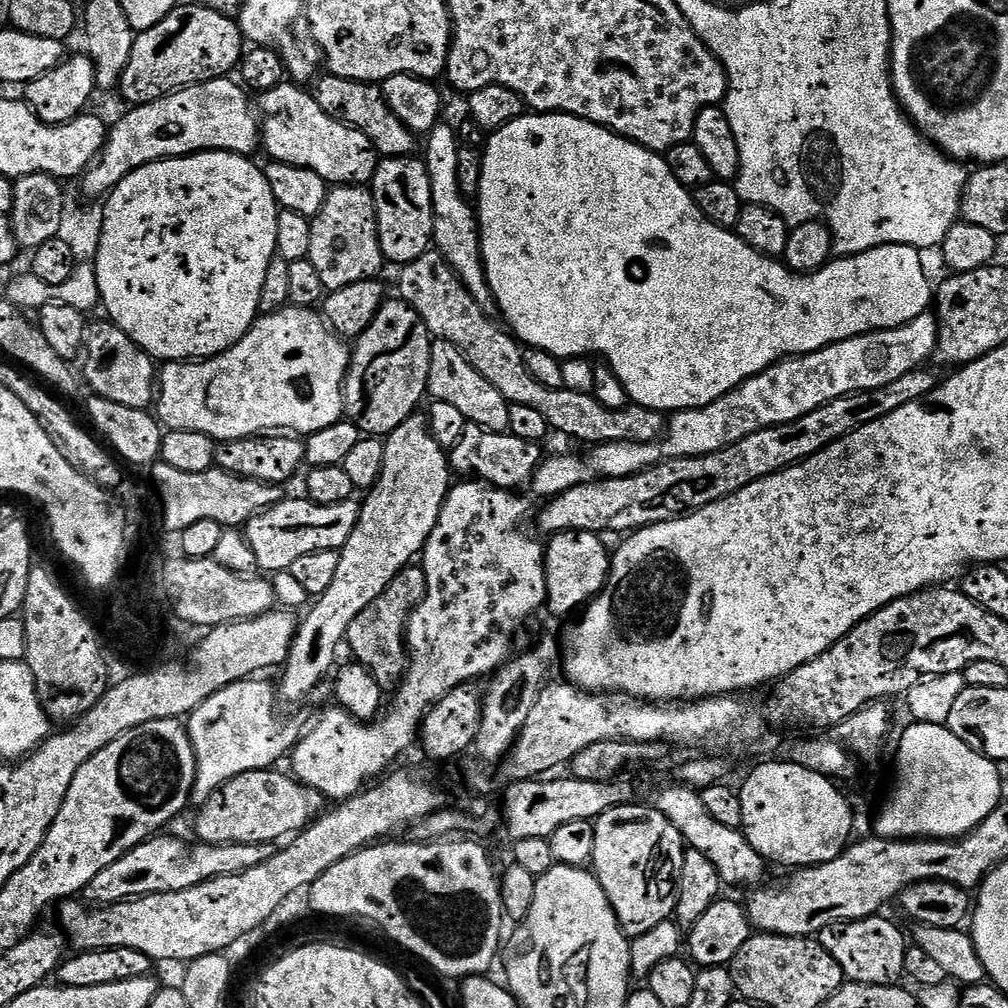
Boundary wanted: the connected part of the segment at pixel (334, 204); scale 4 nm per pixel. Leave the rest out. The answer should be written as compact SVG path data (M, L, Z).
M336 186L329 191L326 202L322 202L322 210L311 217L310 254L308 259L314 262L318 275L322 278L325 289L331 290L350 286L354 282L371 280L379 277L380 267L385 267L386 261L382 254L382 246L378 242L378 218L371 191L364 186Z

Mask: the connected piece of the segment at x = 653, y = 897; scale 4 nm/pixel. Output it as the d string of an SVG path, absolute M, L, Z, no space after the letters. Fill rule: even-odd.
M640 802L606 810L594 822L596 842L591 867L596 881L604 887L608 901L625 936L635 938L662 926L676 914L680 875L686 845L682 834L659 808L643 808Z

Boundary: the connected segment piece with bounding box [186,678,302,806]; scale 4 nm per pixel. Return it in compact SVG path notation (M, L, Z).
M249 678L218 690L187 717L188 737L196 754L193 805L205 804L216 788L230 782L230 778L238 778L238 774L279 765L276 763L295 748L301 729L283 724L276 717L276 700L278 704L278 692L273 685L271 688L264 678Z

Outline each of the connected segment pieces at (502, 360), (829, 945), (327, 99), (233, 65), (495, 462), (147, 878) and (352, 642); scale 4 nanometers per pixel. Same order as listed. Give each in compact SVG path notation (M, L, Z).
M429 250L426 254L422 254L422 258L403 265L399 272L399 299L410 305L420 315L422 322L433 337L458 346L458 350L466 358L466 362L470 362L470 366L474 366L474 370L478 370L478 374L482 374L482 378L486 378L486 382L490 382L490 386L494 386L494 390L498 390L498 394L502 394L502 398L506 398L509 404L530 406L534 410L538 410L538 414L542 414L542 418L546 418L549 429L553 433L561 432L562 435L569 436L572 440L581 440L584 446L609 444L610 442L654 444L663 437L666 431L665 413L655 412L652 408L643 408L641 404L633 403L629 403L627 408L610 410L606 406L602 406L602 402L598 402L598 398L593 396L591 392L575 392L565 387L542 386L542 382L538 382L538 378L534 378L534 374L530 374L530 370L526 370L522 348L516 337L512 335L511 331L501 327L499 323L496 325L484 313L487 312L485 307L480 305L466 290L462 281L457 278L456 271L444 261L444 257L439 252Z
M877 914L861 920L843 920L826 926L818 934L821 946L831 954L834 962L838 962L838 966L842 966L845 977L851 983L896 986L905 979L904 963L910 944L906 932L886 917L887 915Z
M324 74L315 81L311 94L318 102L318 106L322 106L322 110L326 110L326 114L330 114L330 118L341 120L343 124L349 124L351 128L362 130L362 134L366 134L366 138L370 138L370 142L381 157L412 156L415 153L417 133L411 132L392 113L384 97L383 87L363 80L351 80Z
M198 2L181 3L152 29L139 33L133 42L130 60L125 72L121 75L119 94L125 96L129 105L149 104L158 98L168 96L171 92L179 92L181 88L189 88L192 84L205 84L208 80L227 77L237 71L244 59L246 41L240 33L240 25L233 17L218 14L218 10L210 10Z
M465 423L464 433L457 444L450 449L450 468L457 477L479 480L491 484L493 488L520 490L527 485L542 463L540 444L526 442L526 438L518 438L511 432L495 432L486 430L477 424Z
M157 834L144 840L137 848L124 852L118 862L110 862L102 874L88 883L86 896L97 905L121 904L138 896L190 890L207 880L242 874L262 866L278 851L276 844L187 844L176 836Z
M409 566L403 568L390 582L390 586L386 586L386 590L382 594L378 594L378 598L374 598L374 602L370 602L370 606L366 606L366 610L362 610L362 614L358 614L358 618L354 618L354 622L350 622L350 630L346 637L347 651L349 648L356 655L353 656L355 663L367 668L377 680L378 686L383 690L395 689L403 681L404 673L408 671L410 663L406 643L408 620L411 619L412 612L423 602L427 590L428 579L423 567Z

